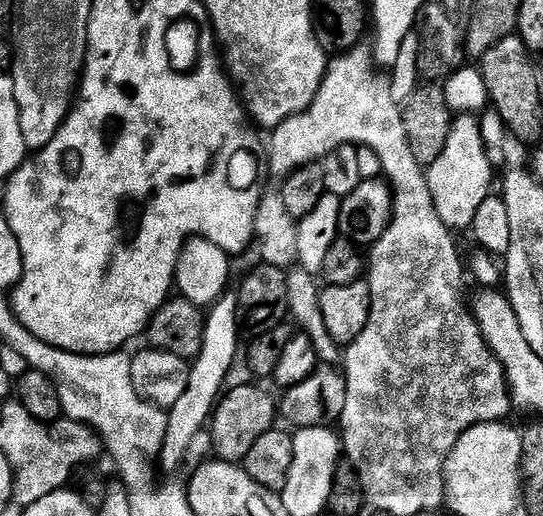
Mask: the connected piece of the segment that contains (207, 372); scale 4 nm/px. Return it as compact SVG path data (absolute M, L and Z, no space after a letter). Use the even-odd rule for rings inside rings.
M223 293L217 302L209 307L202 327L202 347L196 357L189 363L190 375L184 396L169 407L166 416L166 435L160 447L160 462L166 470L174 470L186 454L190 441L198 434L198 429L207 425L212 407L223 389L222 381L234 362L234 353L238 350L240 319L236 309L236 298L233 293ZM219 389L219 390L218 390Z

